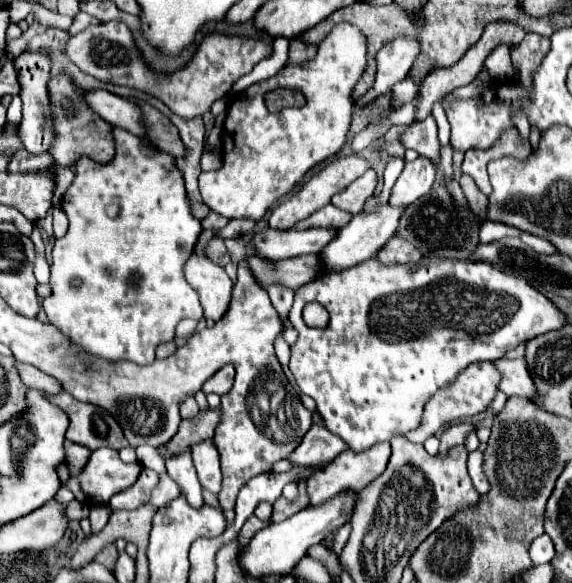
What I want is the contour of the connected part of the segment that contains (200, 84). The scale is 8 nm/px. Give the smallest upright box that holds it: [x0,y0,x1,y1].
[64,22,270,118]

